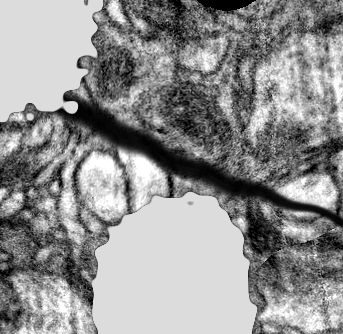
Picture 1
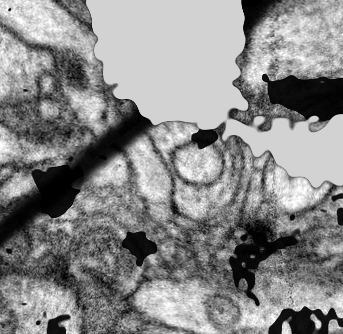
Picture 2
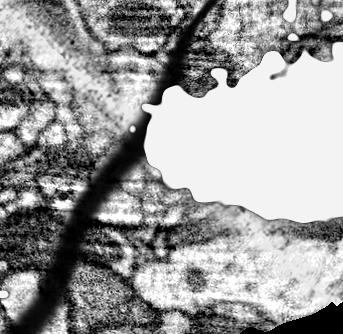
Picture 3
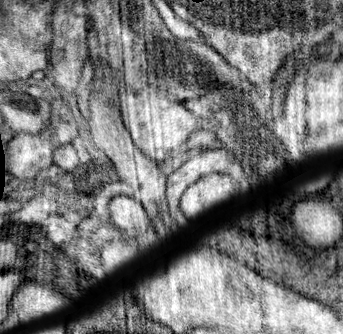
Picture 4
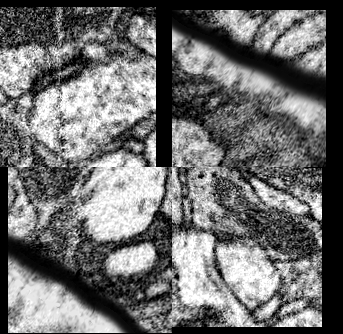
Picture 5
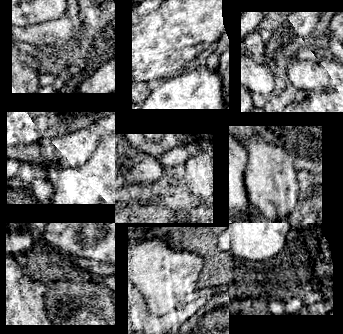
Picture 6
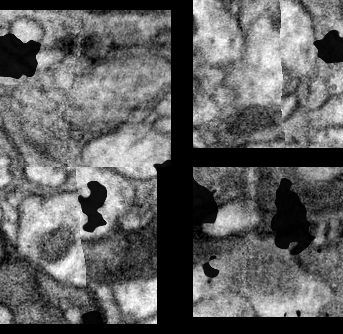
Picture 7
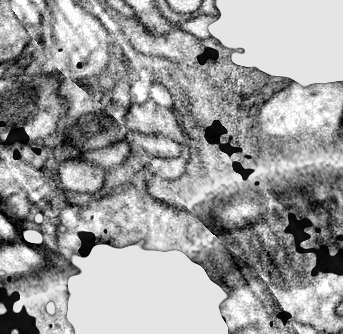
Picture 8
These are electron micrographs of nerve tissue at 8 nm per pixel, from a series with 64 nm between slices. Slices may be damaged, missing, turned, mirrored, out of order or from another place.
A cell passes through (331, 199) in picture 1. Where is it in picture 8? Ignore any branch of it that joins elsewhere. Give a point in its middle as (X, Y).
(309, 106)

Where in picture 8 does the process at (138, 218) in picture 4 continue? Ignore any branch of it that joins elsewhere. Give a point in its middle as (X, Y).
(78, 175)

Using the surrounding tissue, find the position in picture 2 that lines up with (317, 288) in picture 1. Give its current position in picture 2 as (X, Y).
(286, 298)

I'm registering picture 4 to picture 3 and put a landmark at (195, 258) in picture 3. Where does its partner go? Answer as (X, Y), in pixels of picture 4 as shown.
(186, 271)

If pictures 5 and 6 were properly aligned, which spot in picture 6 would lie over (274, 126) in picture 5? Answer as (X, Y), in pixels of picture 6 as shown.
(90, 282)

